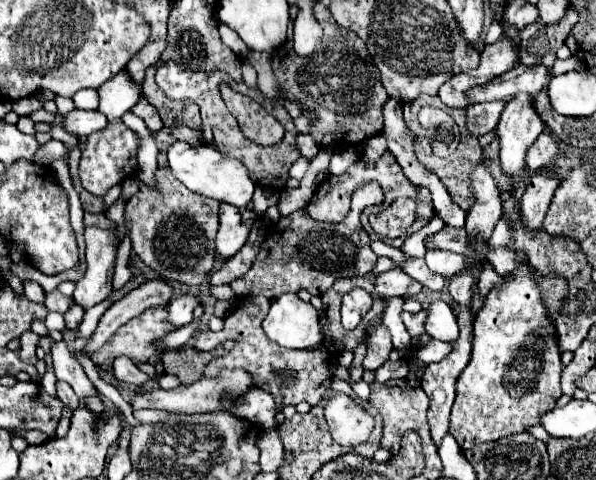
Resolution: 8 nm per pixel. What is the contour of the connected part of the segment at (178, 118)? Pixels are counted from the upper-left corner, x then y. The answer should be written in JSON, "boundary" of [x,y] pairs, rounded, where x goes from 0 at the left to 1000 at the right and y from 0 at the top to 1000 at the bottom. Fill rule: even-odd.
{"boundary":[[[250,138],[243,146],[243,171],[240,171],[240,200],[247,204],[247,213],[253,221],[263,225],[263,233],[270,238],[270,246],[277,250],[277,263],[294,263],[294,258],[314,258],[324,271],[337,271],[337,242],[334,242],[334,225],[327,217],[307,217],[307,213],[294,213],[287,204],[280,204],[267,179],[257,167],[260,146],[257,138]]]}

